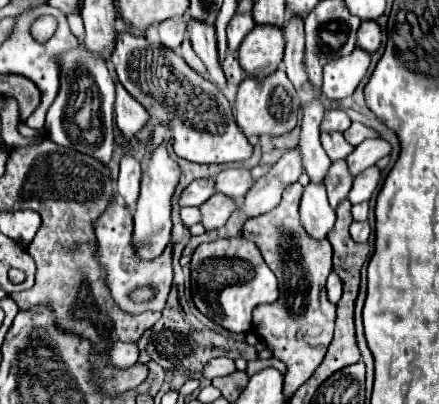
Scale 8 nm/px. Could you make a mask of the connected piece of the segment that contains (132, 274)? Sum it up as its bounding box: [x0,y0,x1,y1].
[95,200,173,314]

